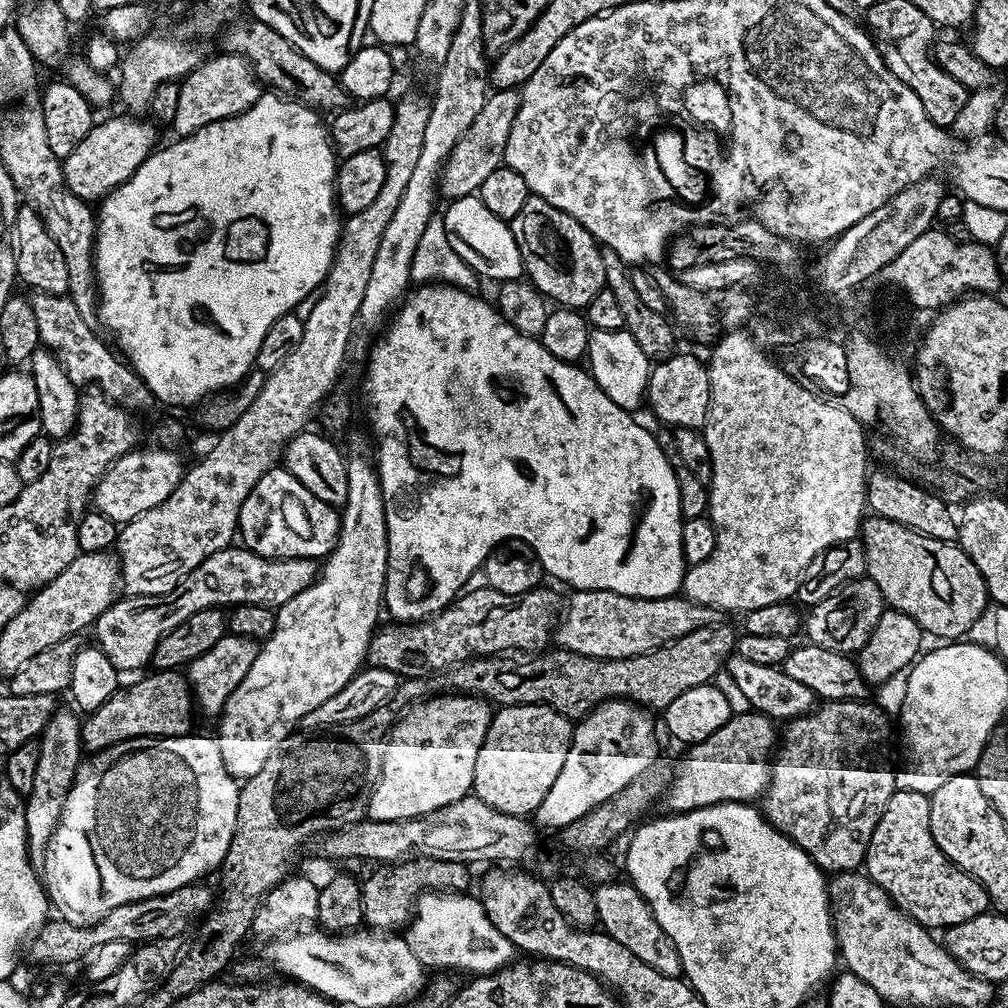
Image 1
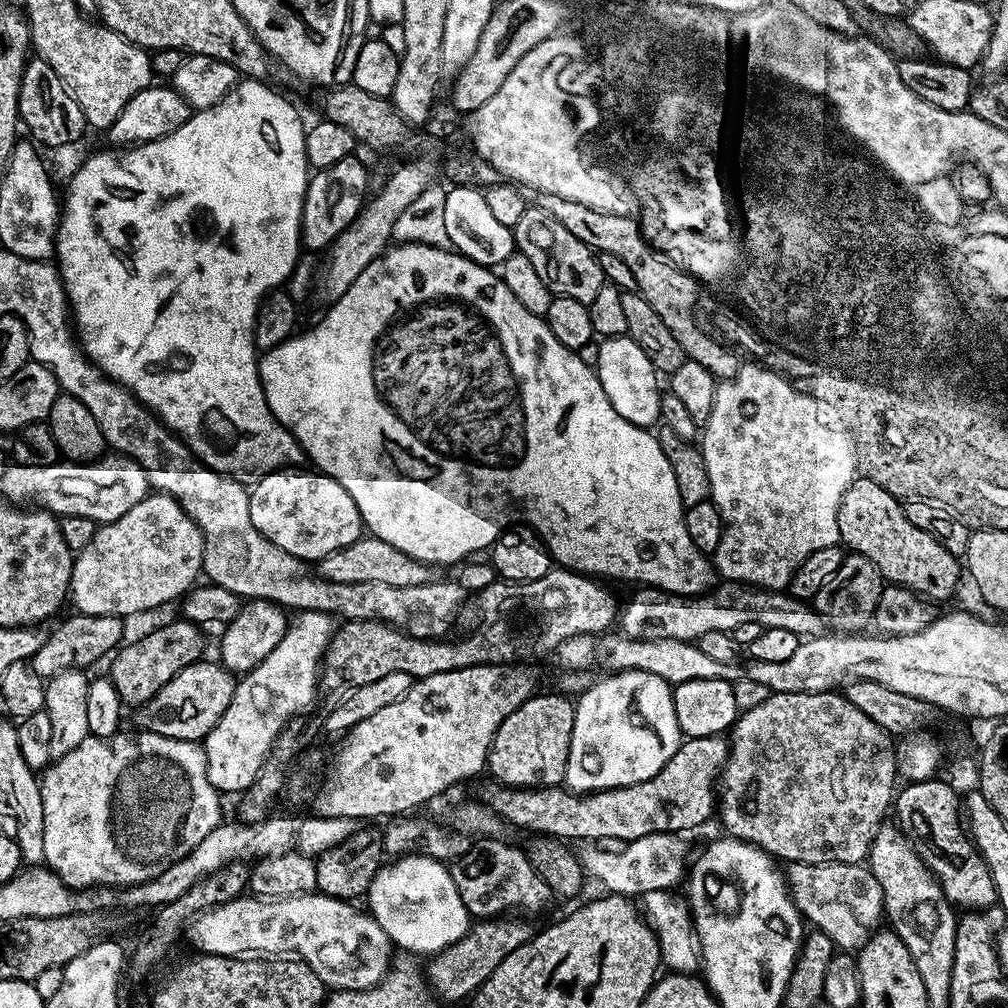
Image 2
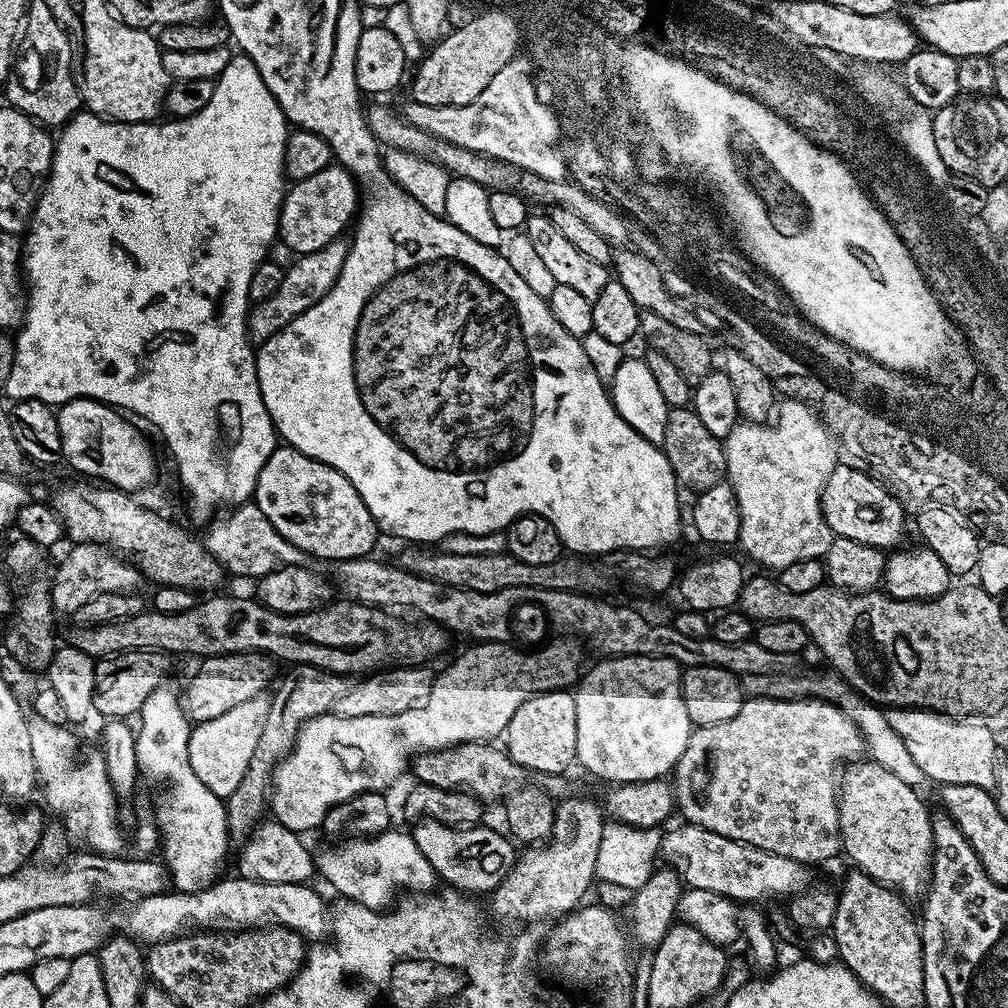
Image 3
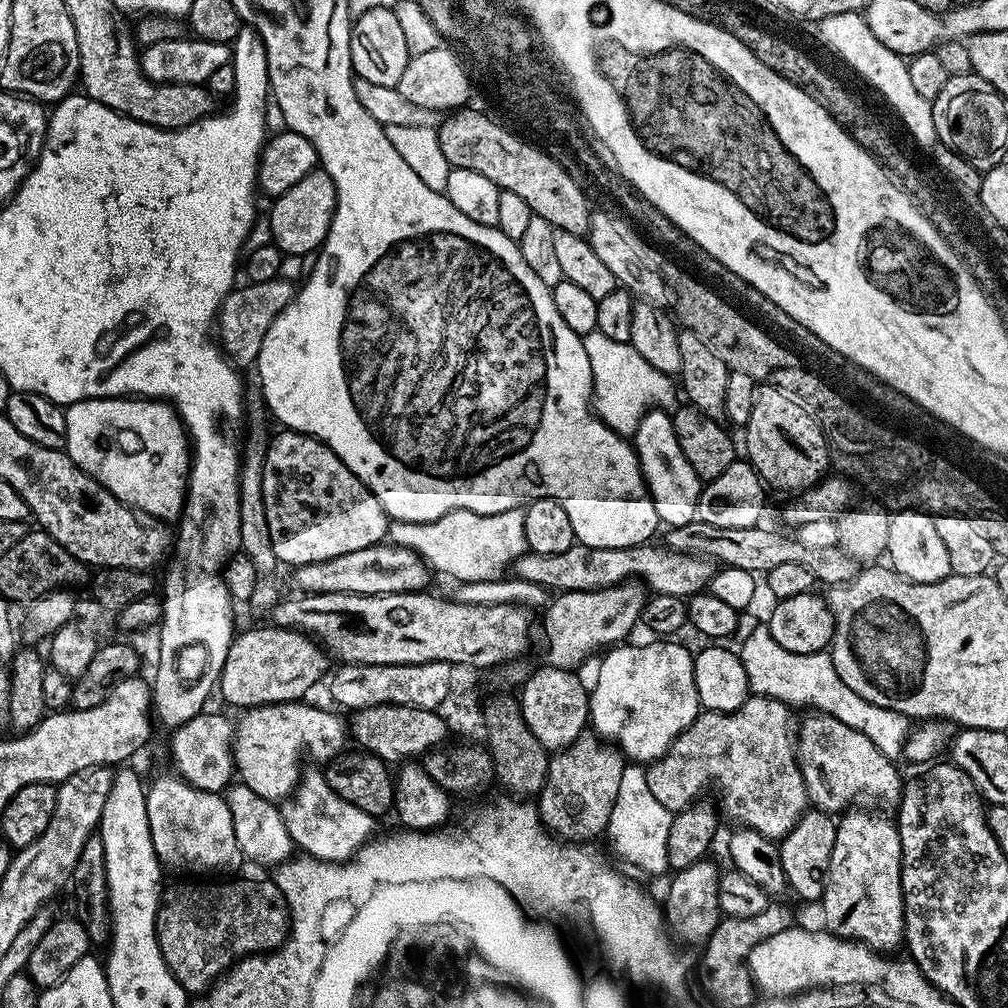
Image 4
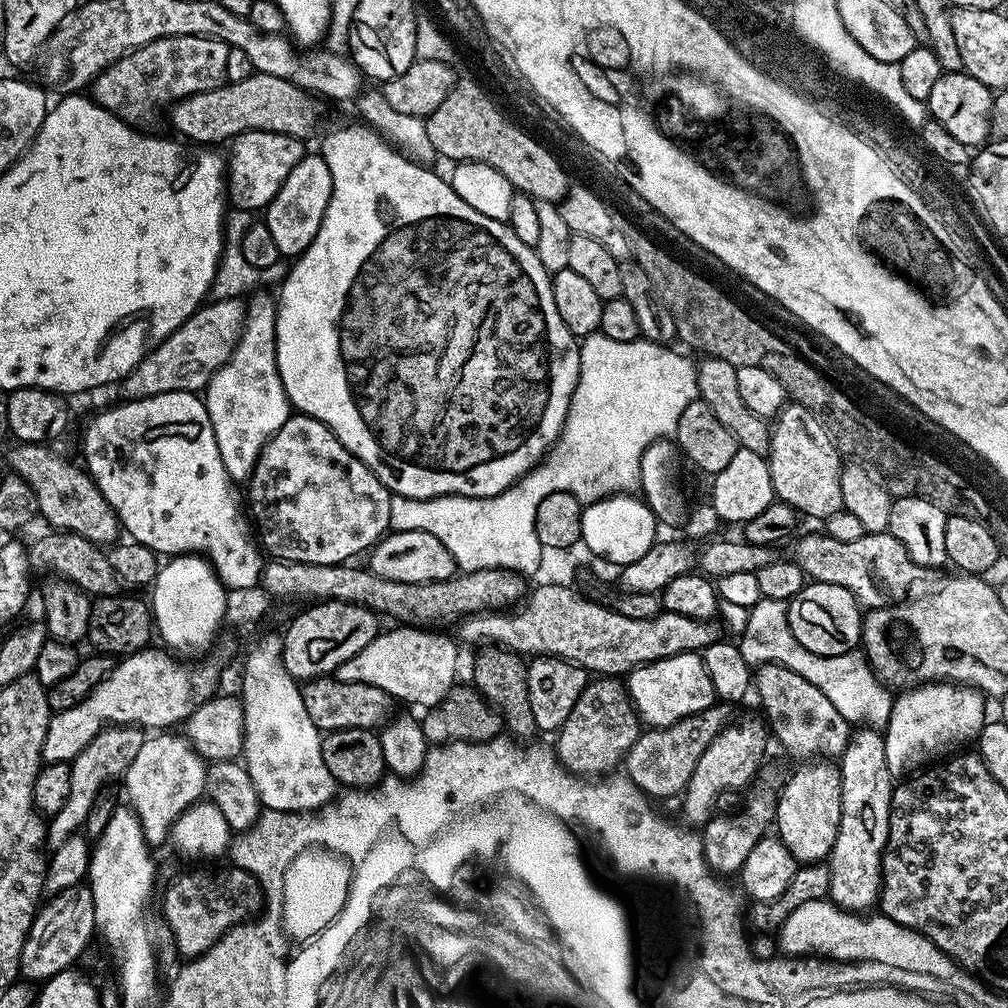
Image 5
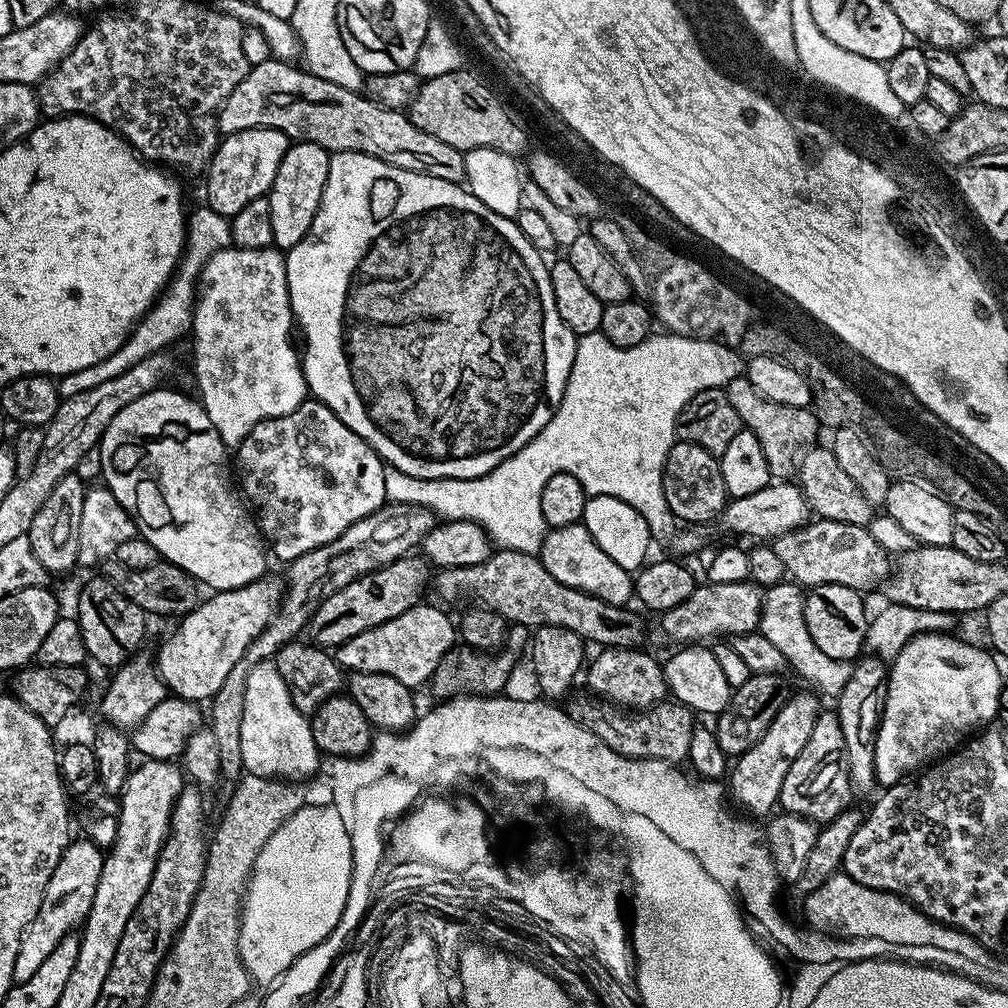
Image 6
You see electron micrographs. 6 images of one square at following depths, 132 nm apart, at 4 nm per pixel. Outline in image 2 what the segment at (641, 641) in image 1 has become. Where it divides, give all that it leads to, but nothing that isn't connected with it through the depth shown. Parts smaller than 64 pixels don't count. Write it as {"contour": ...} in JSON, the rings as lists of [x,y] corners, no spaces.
{"contour":[[[724,582],[698,596],[676,596],[660,588],[641,587],[628,601],[623,601],[618,612],[618,628],[635,640],[678,638],[696,642],[710,630],[732,633],[745,622],[758,622],[763,628],[790,630],[795,636],[819,636],[825,631],[826,621],[811,603],[789,596],[787,591],[753,588],[750,584]]]}

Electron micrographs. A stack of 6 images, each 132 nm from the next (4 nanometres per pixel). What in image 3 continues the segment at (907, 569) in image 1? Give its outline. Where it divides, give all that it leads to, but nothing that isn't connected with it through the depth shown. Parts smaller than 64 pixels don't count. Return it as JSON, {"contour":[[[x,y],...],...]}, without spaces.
{"contour":[[[851,463],[839,464],[835,465],[837,468],[829,474],[828,480],[826,476],[820,490],[822,514],[830,530],[836,536],[854,538],[854,542],[869,544],[881,550],[895,549],[899,545],[896,543],[904,536],[904,505],[867,472]]]}

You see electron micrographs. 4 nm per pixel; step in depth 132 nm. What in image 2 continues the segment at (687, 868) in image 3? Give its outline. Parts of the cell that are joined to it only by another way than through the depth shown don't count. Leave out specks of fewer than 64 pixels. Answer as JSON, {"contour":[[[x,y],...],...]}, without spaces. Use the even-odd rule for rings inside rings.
{"contour":[[[655,832],[646,834],[637,840],[629,840],[625,843],[621,852],[614,853],[602,850],[597,846],[588,846],[585,852],[579,853],[580,862],[584,866],[584,871],[589,877],[592,876],[601,884],[605,893],[613,896],[626,896],[629,898],[643,898],[650,890],[662,890],[663,888],[672,890],[676,883],[683,881],[686,876],[686,861],[689,859],[688,848],[684,845],[685,837],[675,832]],[[794,863],[788,864],[786,868],[786,884],[789,895],[796,908],[801,912],[801,917],[807,922],[811,922],[817,931],[823,932],[837,949],[844,952],[857,951],[861,945],[868,940],[868,937],[879,927],[879,920],[884,916],[884,899],[882,898],[882,888],[874,876],[872,870],[863,863]]]}

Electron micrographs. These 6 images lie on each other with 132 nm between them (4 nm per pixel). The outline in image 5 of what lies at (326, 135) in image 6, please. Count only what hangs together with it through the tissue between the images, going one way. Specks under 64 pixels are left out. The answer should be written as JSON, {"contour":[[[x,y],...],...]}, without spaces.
{"contour":[[[253,71],[252,76],[245,80],[225,82],[209,92],[199,92],[175,101],[170,113],[173,126],[185,141],[201,146],[220,146],[223,140],[231,141],[250,130],[308,138],[316,128],[315,102],[309,93],[294,82],[286,82],[286,78]]]}

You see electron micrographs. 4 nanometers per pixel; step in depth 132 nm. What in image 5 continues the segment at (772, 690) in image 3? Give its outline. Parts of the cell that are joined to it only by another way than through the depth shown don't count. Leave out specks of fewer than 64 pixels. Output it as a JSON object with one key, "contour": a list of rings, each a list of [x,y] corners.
{"contour":[[[762,598],[750,609],[747,616],[748,621],[744,624],[744,633],[738,639],[738,647],[749,666],[781,664],[794,670],[794,674],[802,674],[806,682],[814,682],[814,686],[818,686],[818,690],[822,690],[822,694],[826,694],[826,698],[834,702],[838,714],[842,714],[849,725],[867,726],[877,730],[887,728],[894,696],[872,673],[872,667],[863,655],[819,656],[806,650],[806,646],[802,646],[802,642],[798,642],[798,638],[794,638],[790,630],[788,606],[783,600]]]}

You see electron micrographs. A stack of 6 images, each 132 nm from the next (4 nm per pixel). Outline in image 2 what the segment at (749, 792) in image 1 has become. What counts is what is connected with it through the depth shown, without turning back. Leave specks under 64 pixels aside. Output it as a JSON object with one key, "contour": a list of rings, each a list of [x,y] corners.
{"contour":[[[723,735],[688,738],[681,743],[674,758],[670,758],[670,762],[666,762],[666,766],[662,766],[662,770],[654,774],[654,778],[630,786],[607,788],[601,792],[578,793],[564,786],[511,788],[509,784],[488,782],[478,796],[483,803],[500,815],[505,825],[517,824],[520,828],[529,828],[532,834],[550,836],[563,842],[597,842],[602,838],[616,838],[627,842],[655,832],[688,834],[691,828],[702,827],[711,816],[713,819],[714,809],[718,804],[718,777],[724,769],[727,757],[728,740]]]}

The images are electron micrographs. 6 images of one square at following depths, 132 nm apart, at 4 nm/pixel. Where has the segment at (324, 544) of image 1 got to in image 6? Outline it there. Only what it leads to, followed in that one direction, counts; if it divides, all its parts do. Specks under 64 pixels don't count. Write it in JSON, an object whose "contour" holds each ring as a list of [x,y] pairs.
{"contour":[[[305,398],[305,400],[303,400],[302,403],[300,403],[299,406],[290,414],[258,422],[258,426],[254,426],[254,430],[250,430],[250,434],[248,434],[242,443],[240,443],[240,447],[235,449],[234,456],[236,456],[236,468],[238,471],[240,471],[240,480],[238,476],[239,491],[242,493],[243,499],[250,505],[251,511],[255,515],[256,523],[260,526],[260,534],[264,537],[267,547],[270,549],[271,555],[275,557],[275,559],[277,556],[278,559],[284,560],[283,562],[291,562],[299,558],[302,554],[306,554],[310,550],[314,550],[318,546],[334,542],[334,538],[338,538],[338,534],[342,534],[350,526],[354,526],[354,522],[358,522],[362,518],[366,518],[370,514],[374,514],[378,509],[383,508],[386,503],[386,482],[384,481],[386,465],[384,461],[381,460],[380,455],[375,452],[375,450],[373,450],[366,441],[364,441],[362,438],[358,438],[358,434],[354,434],[354,430],[350,430],[350,426],[346,426],[346,422],[342,422],[342,418],[338,418],[338,414],[334,414],[334,410],[330,410],[330,406],[326,406],[321,400],[317,400],[315,398]]]}

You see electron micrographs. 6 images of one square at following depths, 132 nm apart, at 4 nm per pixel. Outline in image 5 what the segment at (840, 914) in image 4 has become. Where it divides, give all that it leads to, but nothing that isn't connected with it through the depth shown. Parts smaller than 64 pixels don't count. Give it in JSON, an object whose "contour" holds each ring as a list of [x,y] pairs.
{"contour":[[[860,726],[849,735],[848,745],[838,758],[840,769],[840,821],[838,834],[832,847],[832,854],[826,863],[829,868],[828,896],[833,904],[847,912],[867,913],[877,907],[880,899],[880,871],[884,868],[884,847],[888,841],[888,827],[892,813],[892,790],[894,778],[890,766],[886,766],[886,746],[884,737],[877,729]]]}

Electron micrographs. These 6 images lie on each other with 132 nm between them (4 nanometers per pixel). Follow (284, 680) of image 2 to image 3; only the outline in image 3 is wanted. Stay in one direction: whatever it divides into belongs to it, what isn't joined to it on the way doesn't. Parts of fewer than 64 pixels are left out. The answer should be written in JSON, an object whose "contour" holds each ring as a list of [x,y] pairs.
{"contour":[[[261,694],[246,702],[238,702],[238,706],[230,706],[226,714],[218,714],[218,718],[201,720],[193,727],[188,743],[190,766],[194,774],[198,774],[198,782],[202,782],[202,786],[206,786],[206,790],[210,790],[215,796],[226,798],[234,794],[238,782],[242,782],[242,774],[246,774],[246,766],[250,766],[250,757],[254,755],[254,746],[258,746],[258,734],[262,734],[269,703],[269,697]]]}

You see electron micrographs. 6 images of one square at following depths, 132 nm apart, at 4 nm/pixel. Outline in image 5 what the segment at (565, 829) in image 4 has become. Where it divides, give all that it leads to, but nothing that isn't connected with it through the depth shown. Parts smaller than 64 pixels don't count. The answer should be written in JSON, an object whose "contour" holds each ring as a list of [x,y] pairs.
{"contour":[[[596,678],[589,682],[582,690],[578,702],[574,702],[570,718],[566,718],[566,722],[555,733],[554,755],[557,761],[581,778],[596,778],[611,773],[615,769],[612,767],[615,764],[617,767],[623,761],[642,731],[642,721],[635,711],[620,705],[625,700],[626,688],[619,679]]]}

